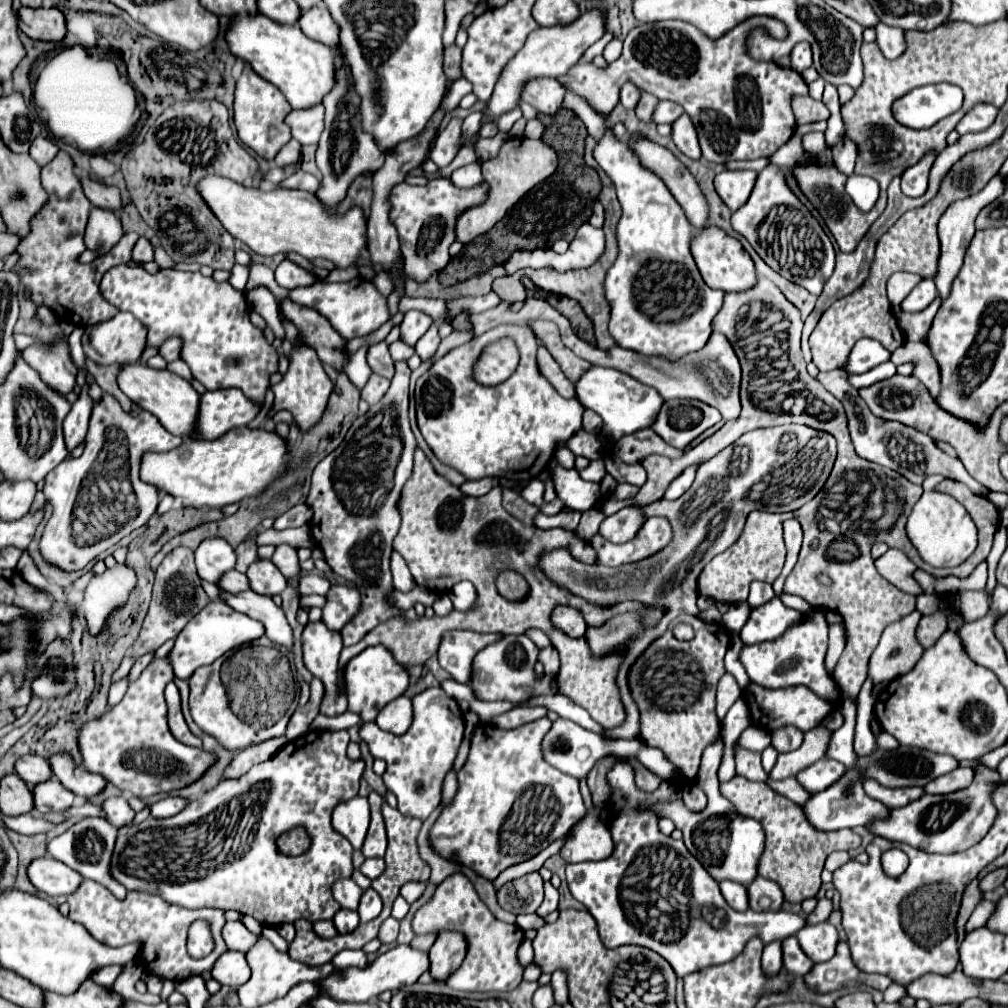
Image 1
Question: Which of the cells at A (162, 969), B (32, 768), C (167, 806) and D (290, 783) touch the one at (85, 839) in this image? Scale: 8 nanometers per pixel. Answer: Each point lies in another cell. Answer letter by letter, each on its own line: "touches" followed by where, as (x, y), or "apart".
A: touches (107, 888)
B: apart
C: apart
D: touches (110, 864)

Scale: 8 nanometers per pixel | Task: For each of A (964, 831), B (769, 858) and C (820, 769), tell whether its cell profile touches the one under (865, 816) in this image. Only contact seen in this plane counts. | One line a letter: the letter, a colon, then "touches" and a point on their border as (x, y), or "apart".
A: touches (879, 818)
B: touches (816, 827)
C: touches (831, 784)

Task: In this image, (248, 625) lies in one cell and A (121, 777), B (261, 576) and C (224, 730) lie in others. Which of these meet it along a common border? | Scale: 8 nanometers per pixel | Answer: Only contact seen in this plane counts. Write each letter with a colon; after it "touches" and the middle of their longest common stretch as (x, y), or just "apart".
A: touches (170, 666)
B: apart
C: touches (200, 667)

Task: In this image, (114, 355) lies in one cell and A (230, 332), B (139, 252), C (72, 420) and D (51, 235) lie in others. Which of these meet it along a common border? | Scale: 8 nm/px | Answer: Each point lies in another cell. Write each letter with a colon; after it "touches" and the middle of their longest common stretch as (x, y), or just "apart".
A: touches (140, 322)
B: apart
C: apart
D: touches (102, 321)

